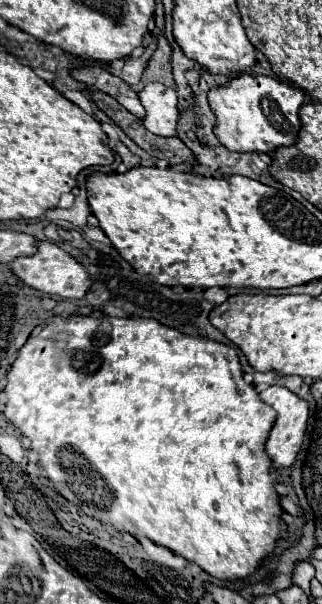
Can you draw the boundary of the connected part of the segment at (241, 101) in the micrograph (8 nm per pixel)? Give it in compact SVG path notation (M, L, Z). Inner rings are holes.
M241 74L219 88L211 88L207 98L217 118L213 132L227 150L273 154L275 148L291 146L297 140L299 108L305 102L305 94L297 86L263 74Z

